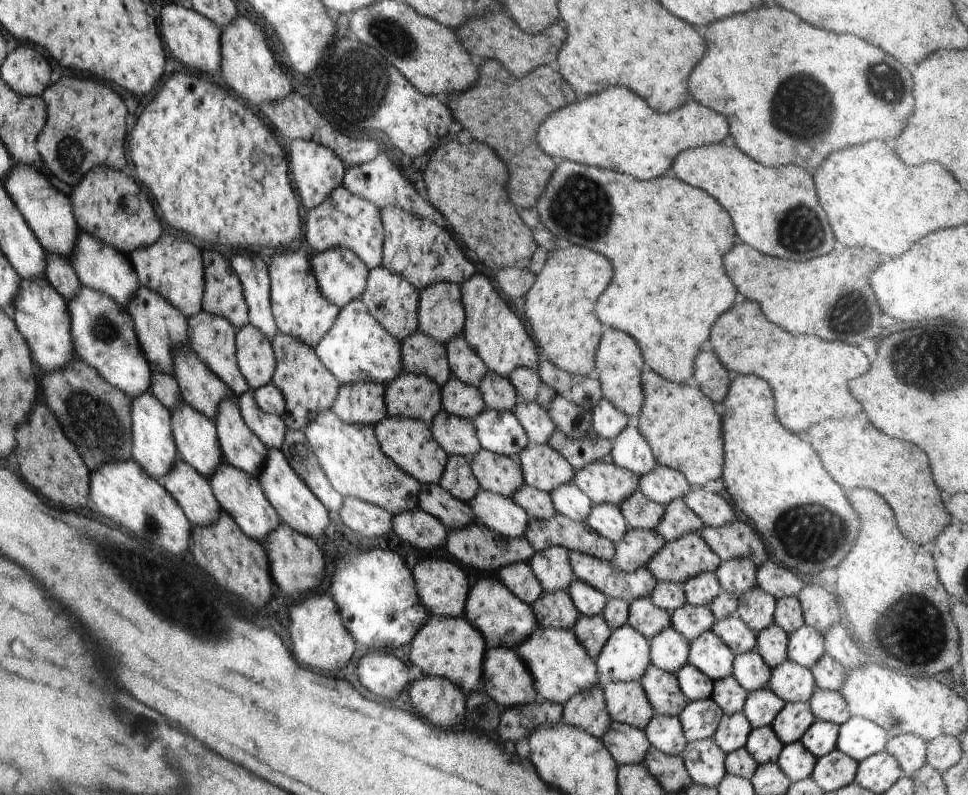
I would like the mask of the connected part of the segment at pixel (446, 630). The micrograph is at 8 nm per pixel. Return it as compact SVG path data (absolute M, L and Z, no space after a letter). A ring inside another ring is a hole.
M431 616L414 635L410 643L410 665L416 664L423 674L446 677L466 696L482 687L485 677L483 662L487 646L483 636L462 616L458 618Z

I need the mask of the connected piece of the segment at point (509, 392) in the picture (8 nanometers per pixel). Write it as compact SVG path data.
M491 370L486 371L478 387L488 409L513 412L513 408L520 400L520 396L509 381L509 377L492 373Z

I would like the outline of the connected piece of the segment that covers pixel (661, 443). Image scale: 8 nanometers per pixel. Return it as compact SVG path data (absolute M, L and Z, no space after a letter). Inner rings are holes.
M650 368L641 374L645 401L638 418L634 421L650 445L652 454L659 465L679 470L690 484L703 487L708 480L722 476L724 464L724 439L722 438L722 417L717 413L716 404L693 382L673 383L662 378Z

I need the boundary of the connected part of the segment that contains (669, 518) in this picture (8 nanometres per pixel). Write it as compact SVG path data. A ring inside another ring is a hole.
M675 498L665 506L665 513L655 531L665 542L670 542L683 534L699 532L704 525L703 520L681 498Z

